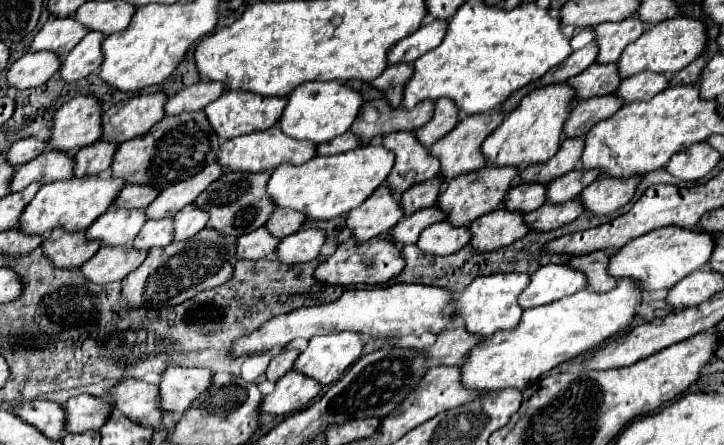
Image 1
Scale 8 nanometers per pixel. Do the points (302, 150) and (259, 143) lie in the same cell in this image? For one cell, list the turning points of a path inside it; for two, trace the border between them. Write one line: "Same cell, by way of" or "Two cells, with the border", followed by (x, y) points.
Same cell, by way of (286, 143)

